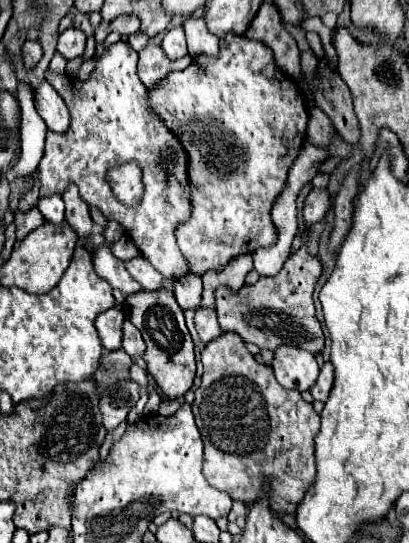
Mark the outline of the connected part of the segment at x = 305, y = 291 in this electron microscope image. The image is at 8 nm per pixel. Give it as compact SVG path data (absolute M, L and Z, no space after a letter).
M303 244L297 252L291 252L285 266L277 276L259 278L255 286L243 286L233 292L227 286L215 290L215 312L223 332L235 332L245 342L253 342L259 348L275 350L281 344L295 344L313 354L323 352L323 330L315 316L313 290L321 276L321 262L307 252Z

